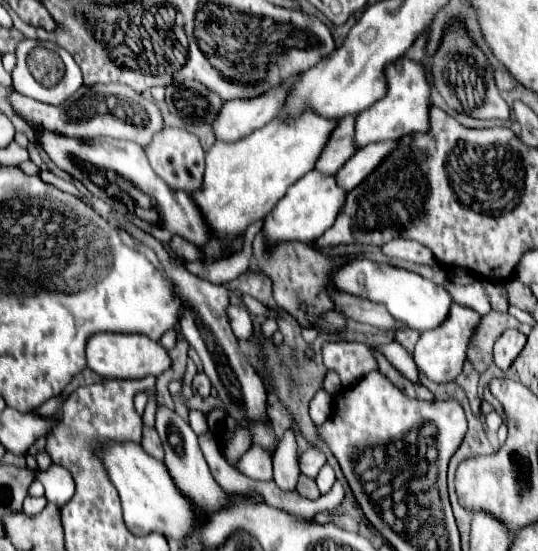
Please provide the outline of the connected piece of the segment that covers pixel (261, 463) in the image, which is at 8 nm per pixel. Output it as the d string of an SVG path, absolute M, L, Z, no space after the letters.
M251 446L237 462L235 468L253 480L271 480L271 458L273 454L261 446Z

